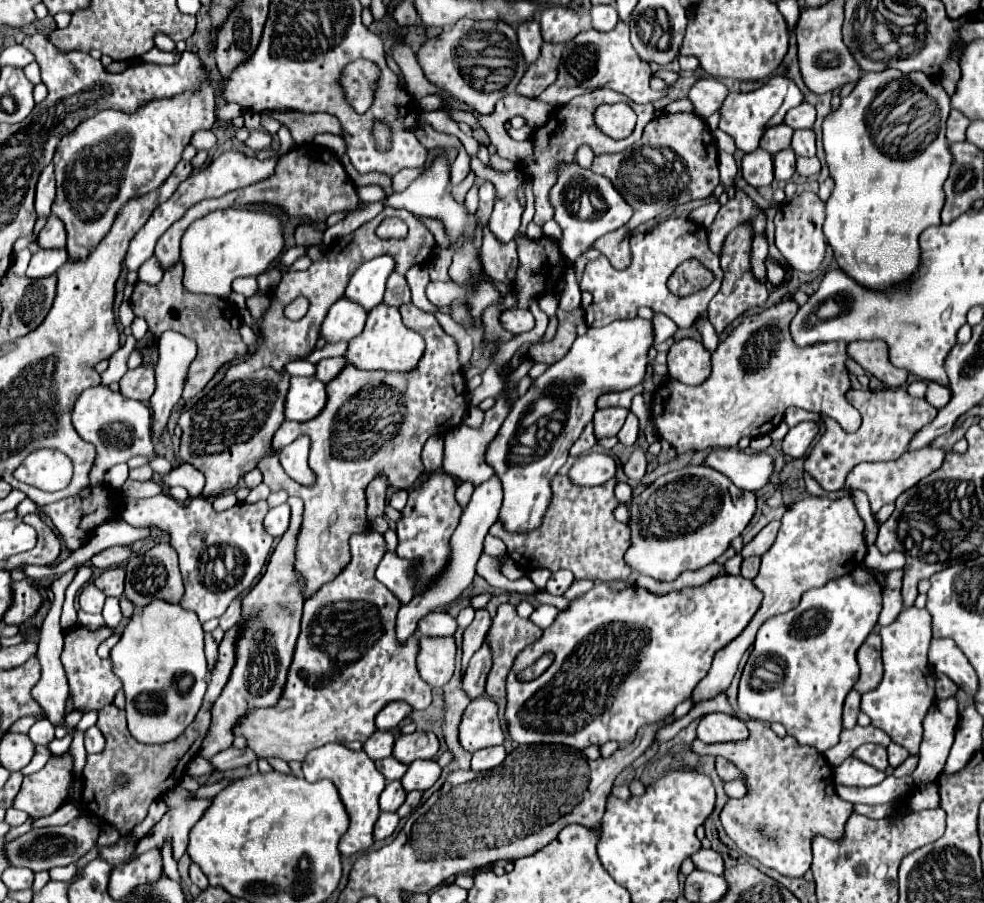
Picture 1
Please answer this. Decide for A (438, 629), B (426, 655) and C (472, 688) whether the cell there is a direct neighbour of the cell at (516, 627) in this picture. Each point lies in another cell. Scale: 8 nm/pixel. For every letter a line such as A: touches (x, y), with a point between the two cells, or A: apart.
A: apart
B: apart
C: touches (490, 667)

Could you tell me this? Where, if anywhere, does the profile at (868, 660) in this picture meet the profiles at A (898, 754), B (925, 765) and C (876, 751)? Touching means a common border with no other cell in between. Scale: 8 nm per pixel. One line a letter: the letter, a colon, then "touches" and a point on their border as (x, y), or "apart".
A: apart
B: apart
C: apart

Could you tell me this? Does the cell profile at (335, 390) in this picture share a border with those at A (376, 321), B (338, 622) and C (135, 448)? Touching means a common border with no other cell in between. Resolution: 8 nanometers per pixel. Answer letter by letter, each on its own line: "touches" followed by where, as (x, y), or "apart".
A: touches (395, 370)
B: touches (342, 567)
C: apart

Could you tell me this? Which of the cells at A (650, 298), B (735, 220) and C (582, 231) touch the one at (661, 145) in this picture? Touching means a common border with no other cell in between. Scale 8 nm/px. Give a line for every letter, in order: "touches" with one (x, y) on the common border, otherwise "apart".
A: touches (630, 256)
B: apart
C: touches (620, 196)

